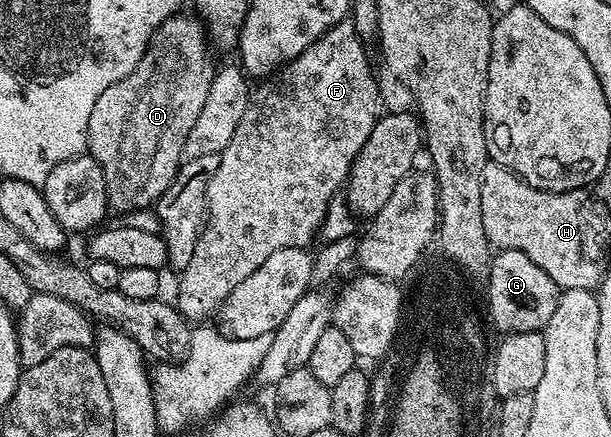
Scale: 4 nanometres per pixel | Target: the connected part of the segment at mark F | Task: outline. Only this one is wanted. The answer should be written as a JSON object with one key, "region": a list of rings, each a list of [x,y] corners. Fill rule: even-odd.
{"region":[[[344,20],[335,25],[331,30],[325,31],[321,37],[301,56],[297,56],[293,61],[288,62],[274,76],[268,77],[262,84],[256,85],[253,90],[253,97],[249,103],[250,109],[245,116],[241,116],[241,124],[237,124],[237,132],[233,132],[233,140],[223,149],[219,155],[219,167],[217,172],[209,180],[207,189],[207,217],[205,225],[199,239],[197,248],[193,248],[193,260],[178,275],[179,278],[179,300],[177,307],[183,317],[192,323],[199,324],[218,311],[219,306],[241,284],[241,280],[246,280],[252,272],[257,272],[273,252],[281,252],[281,248],[304,248],[310,247],[310,242],[317,238],[326,218],[331,199],[340,193],[341,187],[346,183],[348,174],[351,173],[351,165],[357,156],[357,152],[369,140],[369,132],[373,132],[376,118],[380,117],[379,110],[379,82],[375,79],[375,74],[371,71],[371,58],[367,55],[364,39],[360,38],[355,31],[355,26],[350,20]]]}

